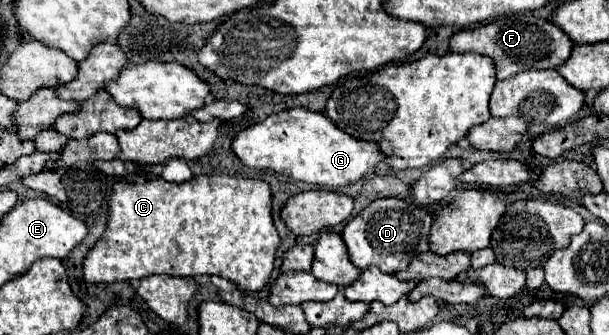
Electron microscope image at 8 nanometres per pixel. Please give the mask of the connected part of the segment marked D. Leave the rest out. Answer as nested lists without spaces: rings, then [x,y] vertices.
[[[380,198],[368,204],[356,218],[352,218],[342,230],[342,240],[348,248],[350,262],[360,270],[378,266],[386,274],[404,270],[410,260],[422,252],[428,252],[428,234],[432,216],[414,204],[398,198]]]

